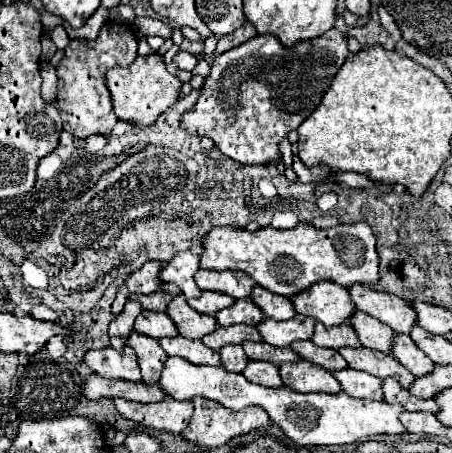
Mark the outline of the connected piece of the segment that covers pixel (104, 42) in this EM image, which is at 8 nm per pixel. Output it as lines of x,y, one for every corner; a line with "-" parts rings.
106,22
94,42
80,42
70,40
66,46
66,54
60,60
56,74
58,74
58,108
64,114
70,130
78,138
88,138
92,134
108,134
114,124
118,122
112,104
110,92
106,90
106,72
114,66
128,66
136,60
138,38
132,32
130,24
120,22

